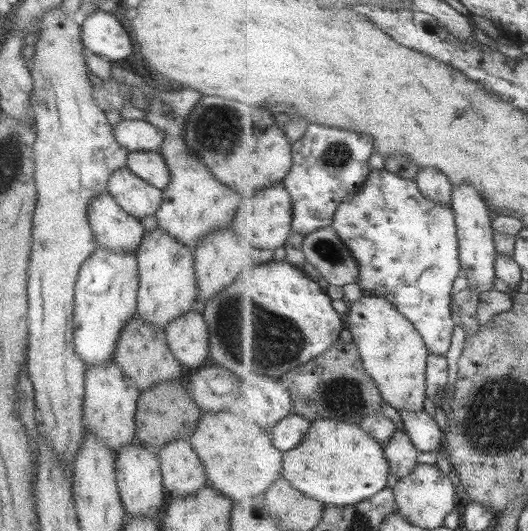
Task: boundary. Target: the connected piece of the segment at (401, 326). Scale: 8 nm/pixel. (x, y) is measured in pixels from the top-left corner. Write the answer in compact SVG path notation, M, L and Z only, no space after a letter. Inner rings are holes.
M373 294L351 303L347 321L347 329L361 351L366 372L378 383L386 403L392 404L399 412L424 411L430 351L416 327L389 300Z

